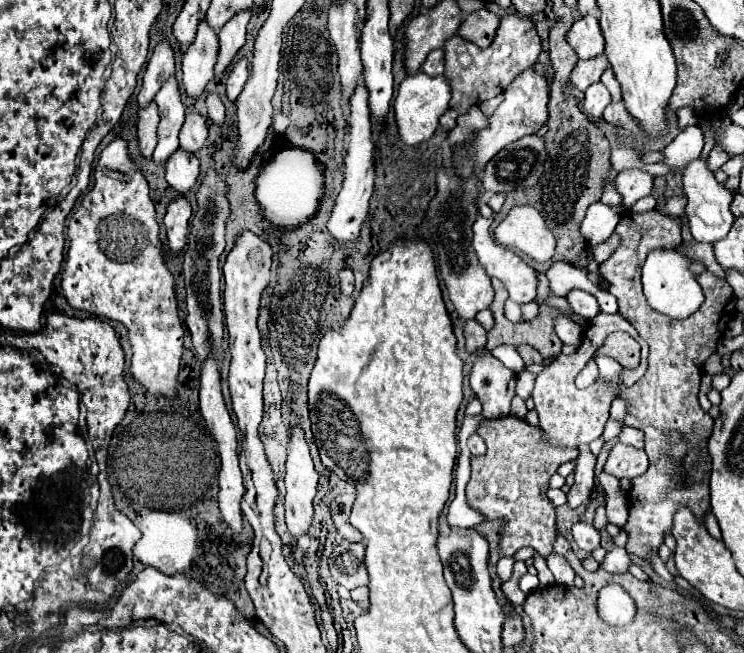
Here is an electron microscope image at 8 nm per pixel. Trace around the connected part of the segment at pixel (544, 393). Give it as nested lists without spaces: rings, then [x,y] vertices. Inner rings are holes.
[[[597,314],[591,322],[589,322],[589,328],[583,332],[583,344],[577,352],[565,356],[565,354],[559,354],[559,358],[549,364],[539,376],[537,376],[537,382],[535,382],[535,388],[533,388],[533,402],[535,402],[535,410],[539,414],[539,428],[541,428],[541,434],[545,436],[545,440],[553,446],[565,446],[565,448],[579,448],[583,444],[591,444],[593,440],[597,440],[601,434],[603,434],[603,428],[605,428],[605,422],[609,420],[609,406],[613,402],[613,392],[607,388],[607,386],[593,386],[593,388],[587,388],[587,390],[579,390],[575,386],[575,376],[585,368],[585,364],[589,360],[597,360],[597,364],[603,370],[603,374],[607,376],[613,376],[613,378],[621,378],[621,382],[625,382],[625,386],[631,386],[635,384],[637,380],[641,380],[641,376],[647,372],[647,344],[645,340],[641,340],[639,332],[619,314]],[[613,332],[627,332],[631,334],[639,344],[641,344],[641,364],[637,370],[623,370],[615,360],[611,358],[601,358],[601,356],[595,356],[597,350],[603,346],[603,342],[607,340],[609,334]]]

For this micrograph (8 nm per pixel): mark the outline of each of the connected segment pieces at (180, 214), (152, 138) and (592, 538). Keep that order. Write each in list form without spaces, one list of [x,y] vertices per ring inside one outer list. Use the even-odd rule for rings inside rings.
[[[177,196],[167,206],[167,214],[163,218],[167,226],[167,238],[171,252],[179,252],[187,242],[187,230],[189,230],[189,218],[191,218],[191,206],[183,196]]]
[[[153,100],[145,110],[139,112],[139,124],[137,124],[139,148],[141,148],[141,154],[147,158],[153,154],[157,146],[157,124],[159,124],[159,116],[157,116],[157,104]]]
[[[577,522],[573,526],[573,538],[577,542],[577,546],[585,552],[593,552],[595,548],[599,548],[599,532],[585,522]]]

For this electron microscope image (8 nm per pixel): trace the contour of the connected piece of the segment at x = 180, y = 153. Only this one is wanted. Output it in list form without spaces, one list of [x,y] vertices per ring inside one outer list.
[[[177,148],[177,152],[173,152],[173,156],[169,156],[169,160],[165,162],[165,170],[165,178],[171,188],[175,188],[179,194],[185,194],[191,186],[195,186],[199,178],[199,160],[193,152]]]

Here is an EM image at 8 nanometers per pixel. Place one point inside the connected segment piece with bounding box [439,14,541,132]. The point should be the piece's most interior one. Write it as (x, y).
(475, 75)

